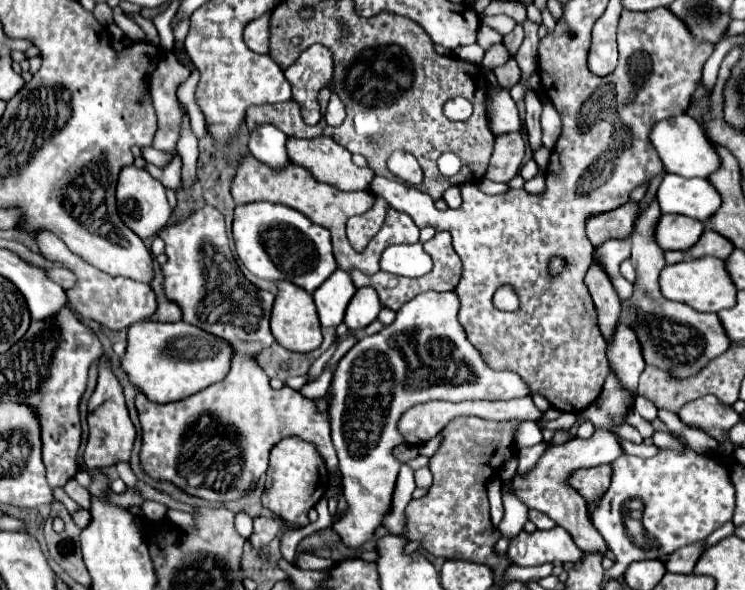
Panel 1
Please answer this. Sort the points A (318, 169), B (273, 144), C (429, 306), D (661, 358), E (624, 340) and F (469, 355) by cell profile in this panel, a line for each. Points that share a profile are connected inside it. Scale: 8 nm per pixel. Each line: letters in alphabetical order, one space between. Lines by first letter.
A
B
C F
D
E

